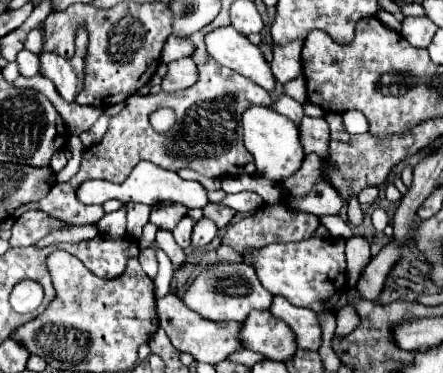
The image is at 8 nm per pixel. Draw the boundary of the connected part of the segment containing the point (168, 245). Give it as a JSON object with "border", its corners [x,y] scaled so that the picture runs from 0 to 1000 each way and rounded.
{"border":[[[361,611],[357,627],[352,627],[352,649],[357,649],[357,660],[384,686],[393,718],[406,718],[406,713],[415,708],[415,676],[411,676],[411,665],[393,649],[393,633],[388,633],[384,617],[366,617],[366,611]]]}

